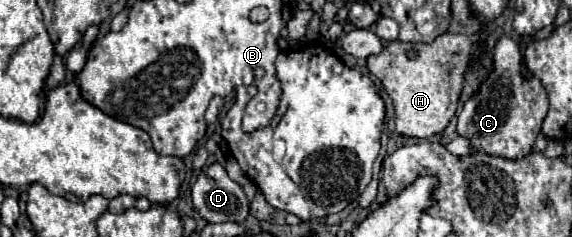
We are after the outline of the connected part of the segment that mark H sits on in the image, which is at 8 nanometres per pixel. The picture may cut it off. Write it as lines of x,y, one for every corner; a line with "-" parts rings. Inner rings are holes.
443,33
433,43
389,43
379,55
367,57
367,69
381,79
395,105
395,127
405,137
439,135
455,117
463,91
463,75
471,61
473,41
467,35

